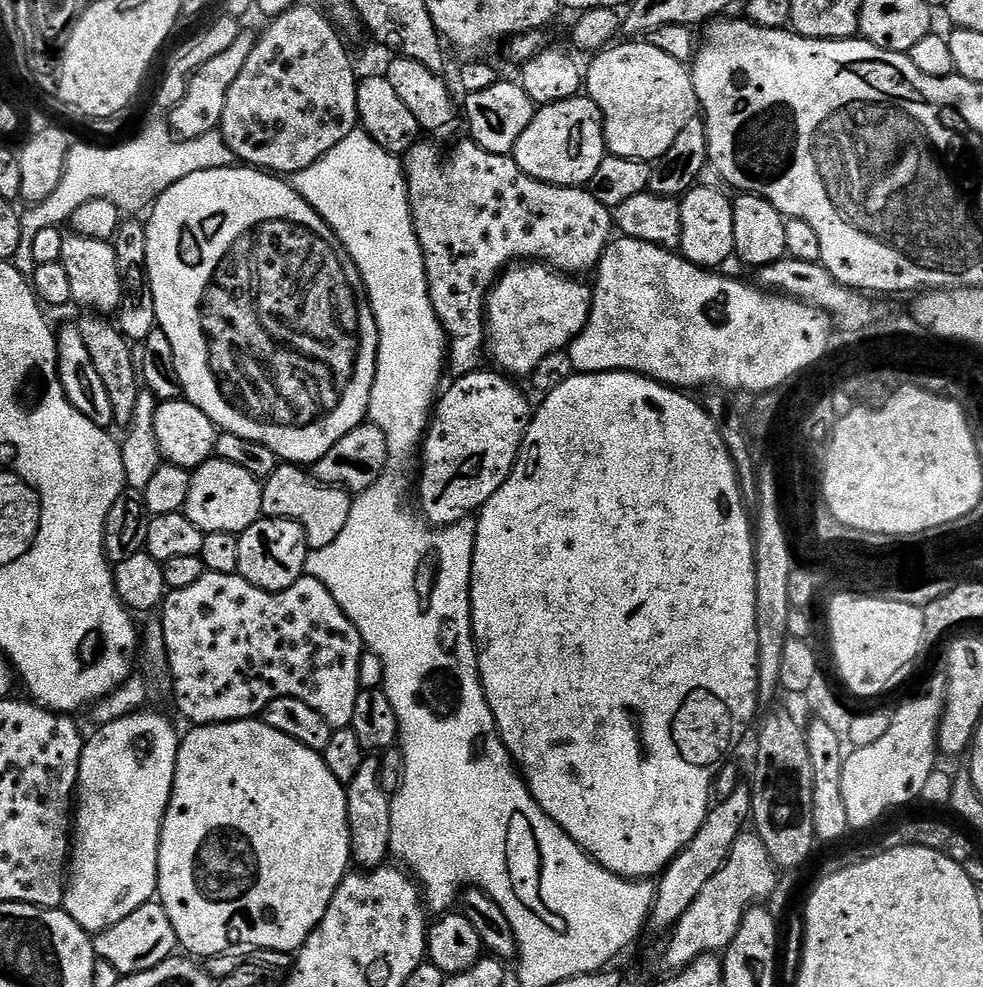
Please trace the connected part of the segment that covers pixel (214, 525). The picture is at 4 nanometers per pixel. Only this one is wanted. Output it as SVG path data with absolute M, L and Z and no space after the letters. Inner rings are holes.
M211 459L207 460L201 468L195 469L191 473L192 481L190 482L190 490L186 494L186 502L182 509L184 515L190 518L190 522L194 522L194 526L198 526L201 532L207 534L210 532L244 532L254 521L261 519L261 500L262 500L262 484L255 476L251 476L249 472L242 470L240 466L234 466L225 460Z

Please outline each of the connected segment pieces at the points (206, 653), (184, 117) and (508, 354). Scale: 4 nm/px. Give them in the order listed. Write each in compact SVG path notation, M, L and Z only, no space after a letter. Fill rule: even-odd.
M205 571L194 586L186 586L186 590L171 590L165 595L162 601L162 617L164 619L166 650L169 652L169 664L172 671L174 682L173 690L174 704L180 707L180 712L186 719L192 720L193 725L201 724L228 724L231 720L250 720L259 717L269 702L274 698L289 696L298 698L298 702L306 702L310 710L318 710L322 718L332 729L351 728L352 719L354 718L354 702L358 702L358 694L362 690L358 682L358 662L362 654L366 651L364 639L361 638L360 632L350 622L348 615L334 602L334 594L322 586L310 575L301 576L294 586L290 586L281 592L268 592L265 588L254 586L242 575L239 574L218 574L217 572Z
M248 30L241 31L240 37L218 58L210 58L192 77L188 80L188 86L184 89L184 94L180 101L174 105L167 113L167 127L170 129L173 137L189 140L190 138L202 138L206 134L217 131L222 118L222 110L226 106L226 94L230 86L234 86L234 78L242 74L246 66L246 58L250 58L254 36L248 33Z
M520 262L515 266L509 267L507 271L503 273L497 279L496 283L492 285L492 291L488 294L486 301L486 352L492 360L497 369L501 373L507 374L509 377L517 378L516 376L528 376L540 363L543 362L547 356L552 356L555 352L563 353L565 349L571 345L572 341L583 332L586 325L588 325L588 315L592 309L592 288L589 285L584 285L580 278L573 278L571 275L558 272L555 268L548 267L543 262Z

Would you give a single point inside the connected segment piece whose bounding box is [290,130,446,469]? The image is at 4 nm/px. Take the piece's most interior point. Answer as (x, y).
(358, 189)

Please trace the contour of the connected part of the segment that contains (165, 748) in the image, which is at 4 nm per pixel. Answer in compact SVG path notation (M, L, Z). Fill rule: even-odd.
M141 710L132 712L126 718L118 718L109 724L99 725L95 729L97 732L92 737L89 735L84 741L84 749L80 759L80 773L76 779L75 795L78 799L74 804L74 839L70 844L70 867L66 873L62 908L70 918L74 918L74 922L78 922L78 926L82 926L84 931L89 934L104 932L110 926L114 926L116 922L122 922L122 918L126 918L126 914L134 914L134 910L138 910L138 906L149 903L157 895L156 879L158 878L158 850L160 849L162 822L172 797L174 770L176 769L176 759L181 741L178 732L176 736L175 726L160 712L163 711Z

